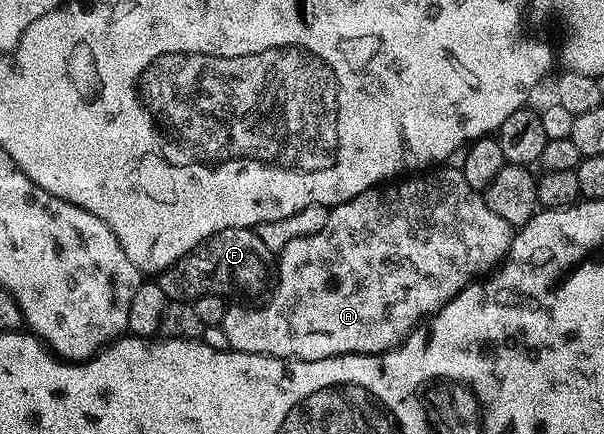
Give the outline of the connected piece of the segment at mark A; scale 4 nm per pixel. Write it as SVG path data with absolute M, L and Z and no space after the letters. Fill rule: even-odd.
M450 166L364 190L348 202L335 204L328 222L318 232L288 243L280 253L282 261L276 264L278 289L270 300L270 309L253 312L250 308L227 307L221 328L230 348L281 360L378 356L404 343L415 328L460 290L493 273L509 257L515 229L500 214L488 210L483 193L472 190L457 167L446 167Z

